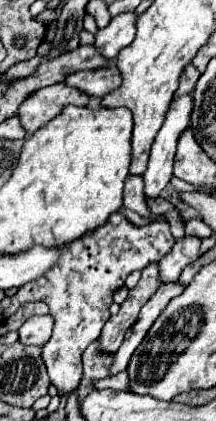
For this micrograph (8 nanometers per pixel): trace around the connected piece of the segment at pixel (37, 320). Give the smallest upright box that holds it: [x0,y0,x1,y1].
[19,315,55,347]

